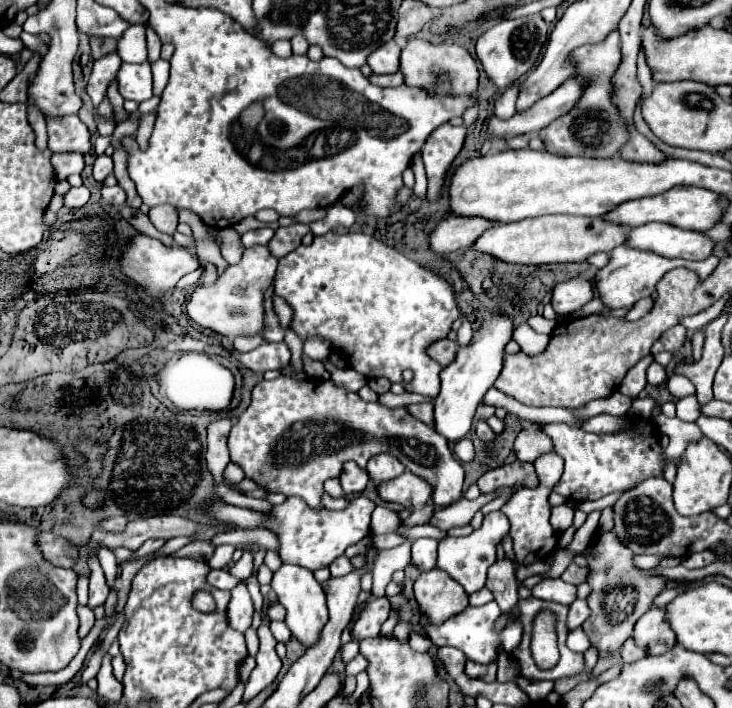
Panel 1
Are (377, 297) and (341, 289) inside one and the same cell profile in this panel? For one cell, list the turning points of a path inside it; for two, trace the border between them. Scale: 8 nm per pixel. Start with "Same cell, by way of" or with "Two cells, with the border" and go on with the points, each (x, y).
Same cell, by way of (370, 285)

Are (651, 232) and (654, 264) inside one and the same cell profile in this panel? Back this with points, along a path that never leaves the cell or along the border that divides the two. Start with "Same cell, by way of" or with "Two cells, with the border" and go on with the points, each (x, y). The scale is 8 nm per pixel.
Two cells, with the border (627, 244), (630, 247), (634, 247), (634, 249), (653, 251), (658, 255), (662, 255), (662, 257), (669, 257), (670, 259), (704, 260), (713, 255)

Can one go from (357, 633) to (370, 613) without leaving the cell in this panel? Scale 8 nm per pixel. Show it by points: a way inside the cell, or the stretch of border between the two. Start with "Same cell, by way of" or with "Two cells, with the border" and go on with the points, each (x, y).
Same cell, by way of (363, 623)

